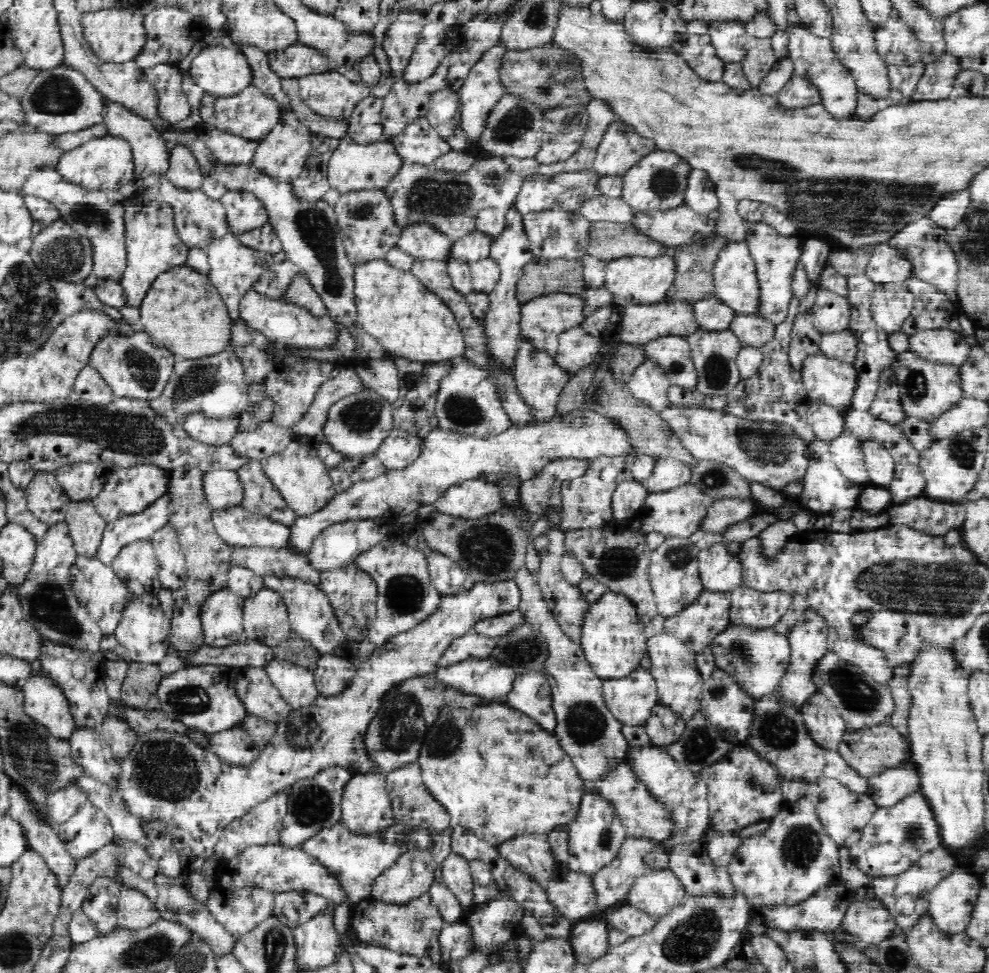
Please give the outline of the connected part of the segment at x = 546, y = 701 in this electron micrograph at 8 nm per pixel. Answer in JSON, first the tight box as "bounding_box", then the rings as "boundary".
{"bounding_box":[507,670,557,730],"boundary":[[[526,670],[517,675],[507,693],[507,706],[534,719],[544,730],[555,730],[557,720],[551,707],[551,686],[542,671]]]}

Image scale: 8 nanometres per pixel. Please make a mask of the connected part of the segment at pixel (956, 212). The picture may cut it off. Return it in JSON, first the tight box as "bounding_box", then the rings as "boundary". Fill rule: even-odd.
{"bounding_box":[928,189,971,229],"boundary":[[[967,189],[942,192],[940,198],[934,202],[934,206],[930,208],[928,217],[942,228],[953,229],[962,222],[970,203],[971,198]]]}

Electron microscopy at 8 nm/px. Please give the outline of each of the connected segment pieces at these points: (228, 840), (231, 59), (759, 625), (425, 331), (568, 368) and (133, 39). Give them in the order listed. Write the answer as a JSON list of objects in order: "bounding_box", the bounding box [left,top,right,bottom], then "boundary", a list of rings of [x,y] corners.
[{"bounding_box":[216,792,288,862],"boundary":[[[278,792],[272,797],[266,798],[265,802],[255,804],[248,810],[247,814],[239,817],[226,828],[225,833],[216,844],[216,856],[221,862],[242,855],[250,846],[274,845],[280,842],[280,834],[283,828],[283,821],[287,814],[288,793]]]},{"bounding_box":[191,46,254,98],"boundary":[[[206,46],[192,61],[191,76],[205,94],[230,98],[253,86],[254,71],[242,49],[234,46]]]},{"bounding_box":[730,585,792,631],"boundary":[[[741,585],[730,592],[730,628],[761,631],[773,629],[776,623],[792,608],[790,592],[781,589],[762,592]]]},{"bounding_box":[355,259,466,369],"boundary":[[[384,259],[355,268],[357,321],[365,333],[382,346],[388,356],[419,362],[424,366],[449,364],[451,369],[465,358],[466,336],[456,316],[410,271],[396,270]]]},{"bounding_box":[552,326,603,380],"boundary":[[[580,326],[573,327],[559,337],[558,349],[552,358],[570,380],[580,370],[596,364],[602,343],[603,337],[588,335]]]},{"bounding_box":[82,9,148,64],"boundary":[[[106,9],[105,11],[91,12],[83,15],[82,21],[85,39],[103,63],[122,64],[137,60],[147,43],[148,33],[145,30],[143,16],[121,11]]]}]

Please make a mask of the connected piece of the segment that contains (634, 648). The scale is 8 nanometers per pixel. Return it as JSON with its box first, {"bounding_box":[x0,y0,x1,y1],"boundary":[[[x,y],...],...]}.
{"bounding_box":[581,592,647,682],"boundary":[[[606,592],[597,603],[591,605],[583,624],[581,647],[590,670],[602,682],[628,678],[640,667],[646,656],[647,636],[636,607],[624,596]]]}

